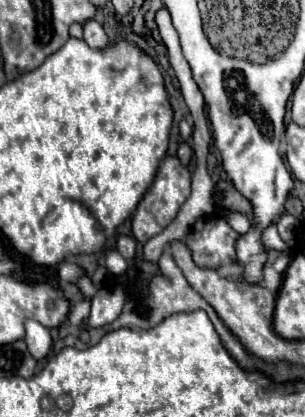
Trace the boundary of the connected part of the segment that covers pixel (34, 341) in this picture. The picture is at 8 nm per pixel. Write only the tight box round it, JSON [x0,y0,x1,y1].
[24,320,52,360]

